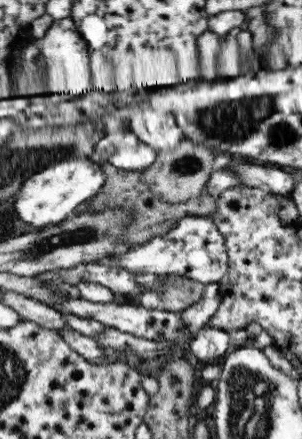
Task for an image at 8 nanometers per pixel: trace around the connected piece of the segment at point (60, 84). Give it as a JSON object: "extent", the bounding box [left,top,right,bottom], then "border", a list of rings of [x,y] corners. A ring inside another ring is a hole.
{"extent":[35,17,93,98],"border":[[[72,17],[54,19],[44,38],[35,44],[46,59],[50,94],[70,94],[75,98],[93,95],[89,50]],[[88,90],[92,92],[88,94]]]}

